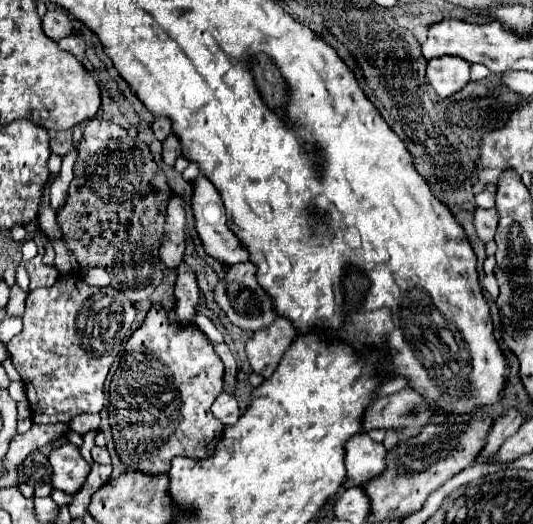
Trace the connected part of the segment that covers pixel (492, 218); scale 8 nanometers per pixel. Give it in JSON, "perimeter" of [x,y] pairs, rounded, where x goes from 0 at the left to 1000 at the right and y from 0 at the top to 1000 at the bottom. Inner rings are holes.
{"perimeter":[[[895,399],[891,403],[891,418],[887,418],[887,429],[891,429],[891,441],[895,441],[895,452],[914,464],[925,456],[929,448],[929,437],[932,437],[932,403],[929,399]]]}

